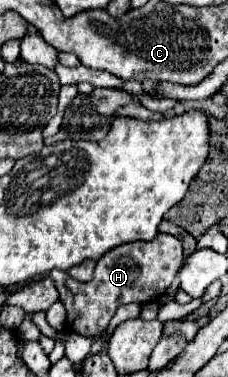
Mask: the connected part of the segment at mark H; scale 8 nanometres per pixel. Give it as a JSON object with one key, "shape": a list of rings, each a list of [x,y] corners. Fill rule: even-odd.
{"shape":[[[157,234],[151,242],[121,244],[121,248],[113,248],[113,252],[107,252],[97,262],[95,278],[91,282],[77,282],[67,272],[55,270],[51,278],[55,280],[59,300],[67,310],[67,330],[87,338],[101,336],[121,304],[147,304],[149,300],[165,294],[165,290],[173,284],[181,262],[181,242],[171,234]]]}

